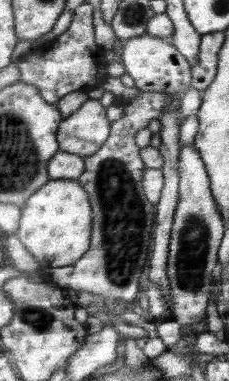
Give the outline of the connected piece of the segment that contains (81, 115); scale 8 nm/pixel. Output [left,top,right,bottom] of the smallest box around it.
[58,98,111,158]

